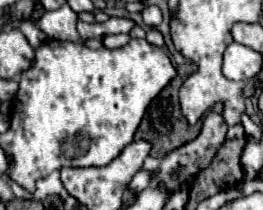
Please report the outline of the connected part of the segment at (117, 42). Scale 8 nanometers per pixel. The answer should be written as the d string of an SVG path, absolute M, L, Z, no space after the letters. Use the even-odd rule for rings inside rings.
M108 35L108 37L104 37L104 39L102 39L104 47L108 47L108 49L122 47L122 45L126 45L128 41L130 41L130 35Z

